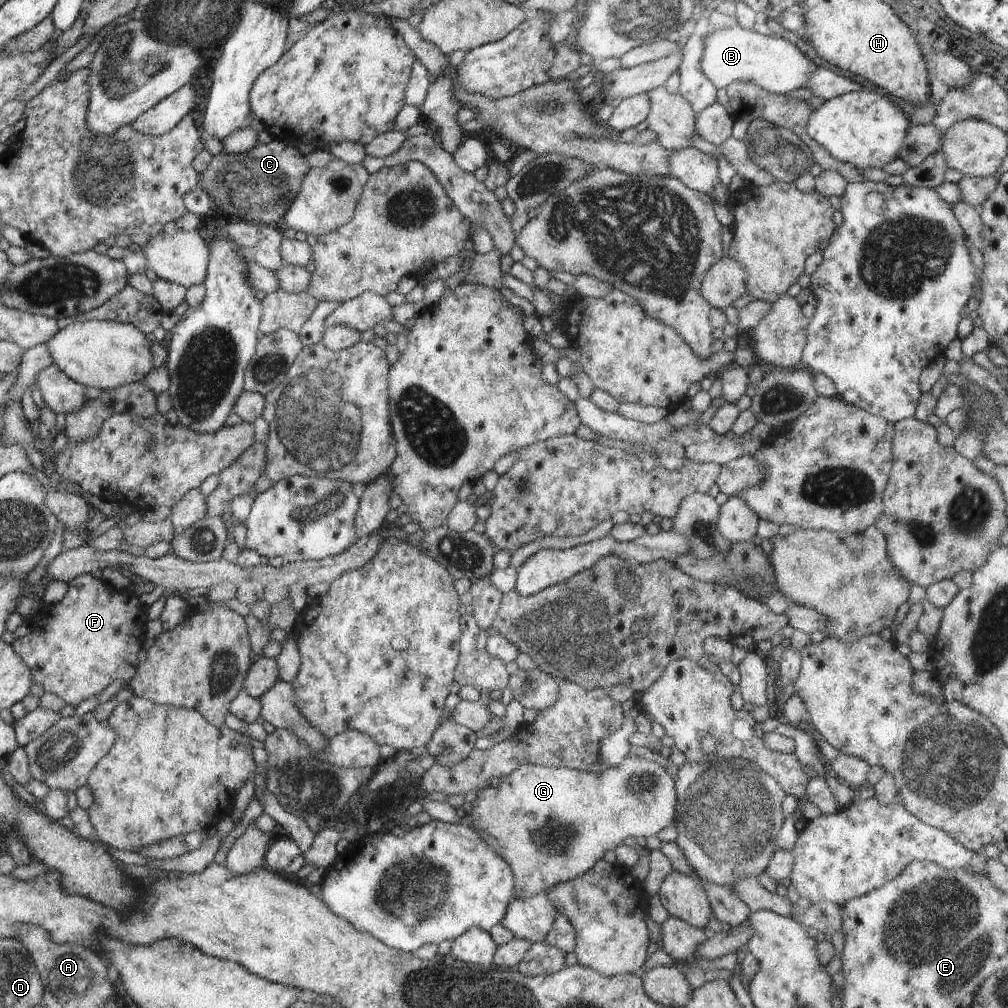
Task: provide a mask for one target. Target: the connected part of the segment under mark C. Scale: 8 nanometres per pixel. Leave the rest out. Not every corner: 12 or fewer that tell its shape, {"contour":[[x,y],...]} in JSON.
{"contour":[[273,139],[222,152],[200,184],[225,218],[277,226],[312,167]]}

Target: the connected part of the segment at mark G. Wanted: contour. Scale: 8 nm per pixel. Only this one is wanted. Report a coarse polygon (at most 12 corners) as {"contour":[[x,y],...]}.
{"contour":[[629,754],[599,773],[522,765],[471,827],[548,894],[675,822],[675,782]]}

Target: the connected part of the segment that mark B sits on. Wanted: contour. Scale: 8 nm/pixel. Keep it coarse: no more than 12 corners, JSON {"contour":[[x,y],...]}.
{"contour":[[738,26],[710,34],[716,90],[754,81],[783,95],[815,66],[801,46]]}

